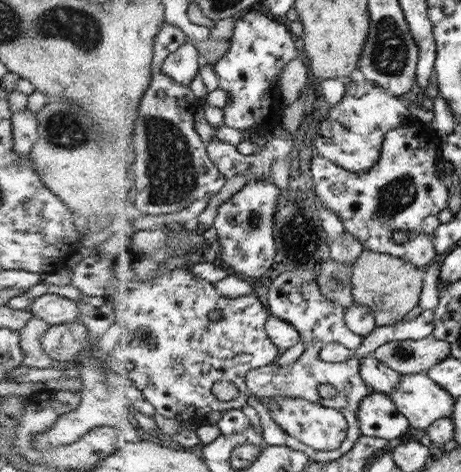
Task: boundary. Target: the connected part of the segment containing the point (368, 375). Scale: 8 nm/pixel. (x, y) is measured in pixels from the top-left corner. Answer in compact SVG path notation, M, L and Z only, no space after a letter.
M372 355L361 359L361 375L366 384L372 385L374 393L392 394L401 382L401 373L397 373L388 365L382 364Z

